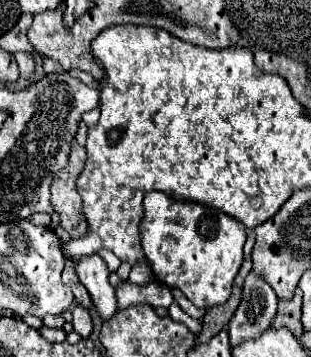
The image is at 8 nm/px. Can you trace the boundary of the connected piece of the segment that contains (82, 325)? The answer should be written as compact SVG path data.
M76 305L72 311L72 325L74 325L74 333L78 333L82 339L90 337L92 319L90 319L90 313L86 309L82 309L80 305Z

